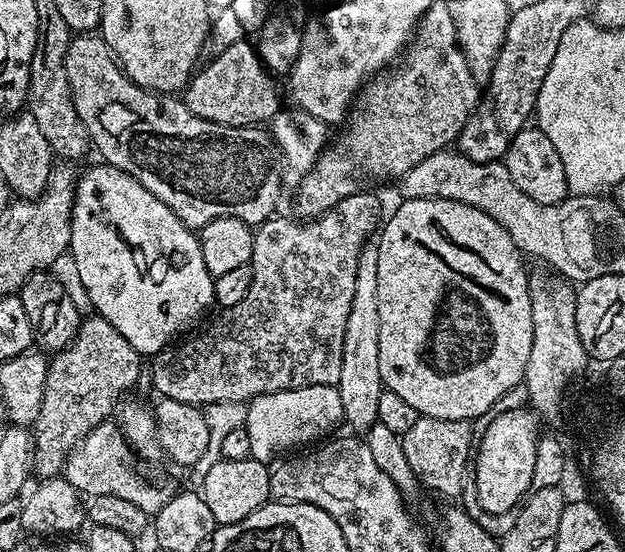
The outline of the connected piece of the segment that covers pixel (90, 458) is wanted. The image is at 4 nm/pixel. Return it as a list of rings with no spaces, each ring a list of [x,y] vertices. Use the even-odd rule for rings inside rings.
[[[107,420],[97,425],[70,454],[62,474],[69,484],[85,497],[118,496],[122,500],[131,501],[146,515],[153,516],[167,503],[172,490],[171,487],[150,484],[134,466],[137,462],[137,455],[127,444],[126,437],[118,429],[117,423]]]

